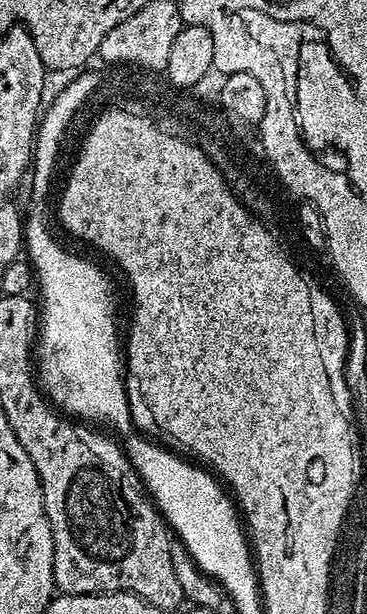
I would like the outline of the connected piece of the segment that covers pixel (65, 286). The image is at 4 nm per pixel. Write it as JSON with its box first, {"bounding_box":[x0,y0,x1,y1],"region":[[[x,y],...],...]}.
{"bounding_box":[24,216,136,445],"region":[[[32,216],[29,220],[27,217],[24,238],[26,256],[38,281],[42,305],[38,316],[39,383],[47,399],[61,413],[97,429],[104,428],[100,430],[110,434],[120,445],[136,426],[131,420],[129,385],[120,379],[122,340],[116,337],[112,284],[98,265],[67,252],[48,233],[46,217]]]}

